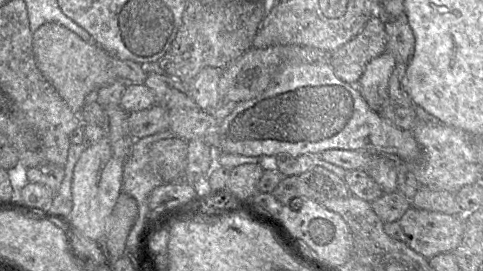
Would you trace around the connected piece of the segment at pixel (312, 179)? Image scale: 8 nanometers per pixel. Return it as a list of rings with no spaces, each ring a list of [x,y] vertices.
[[[322,166],[299,175],[286,176],[272,193],[282,205],[289,204],[296,197],[306,197],[322,204],[328,199],[351,195],[346,182]]]

